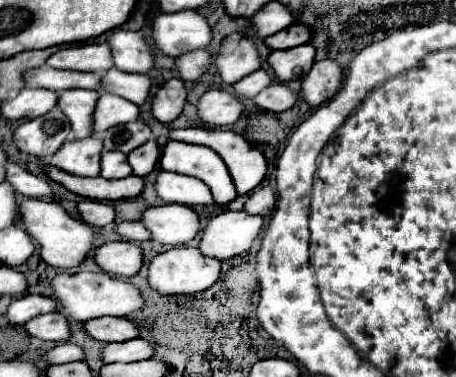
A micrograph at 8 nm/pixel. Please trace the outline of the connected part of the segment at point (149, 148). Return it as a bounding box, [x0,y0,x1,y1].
[128,138,160,176]

